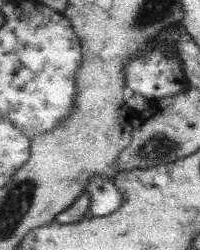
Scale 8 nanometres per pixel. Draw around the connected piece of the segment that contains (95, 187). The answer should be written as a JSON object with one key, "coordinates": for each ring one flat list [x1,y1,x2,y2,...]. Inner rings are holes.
{"coordinates":[[101,173,90,180,86,191,91,199,89,210,94,216,104,217,121,208,125,193,121,192,113,179,114,177]]}

